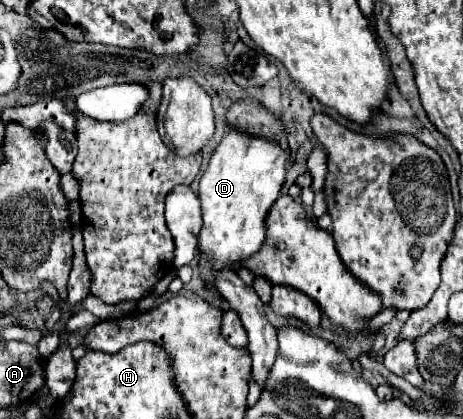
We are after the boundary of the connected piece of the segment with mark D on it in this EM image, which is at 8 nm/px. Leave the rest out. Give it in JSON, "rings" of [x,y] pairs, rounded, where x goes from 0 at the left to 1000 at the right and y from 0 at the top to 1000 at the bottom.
{"rings":[[[495,310],[495,320],[482,325],[477,344],[464,353],[451,396],[430,434],[430,477],[438,487],[438,544],[430,558],[425,616],[430,616],[434,663],[443,673],[460,668],[464,649],[486,635],[512,640],[516,621],[538,616],[564,592],[572,573],[572,516],[590,492],[590,482],[598,477],[598,468],[607,463],[624,382],[629,382],[629,363],[620,363],[598,334],[572,325],[538,325],[512,310]]]}

